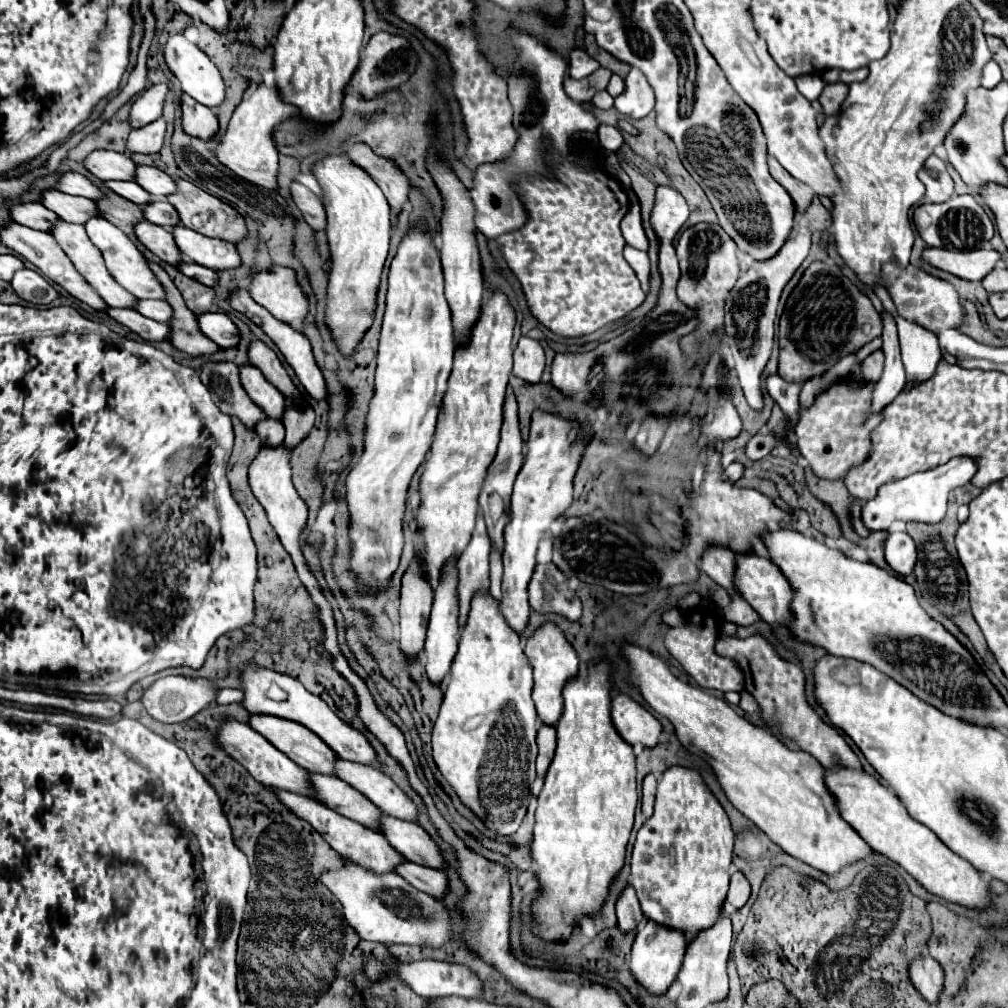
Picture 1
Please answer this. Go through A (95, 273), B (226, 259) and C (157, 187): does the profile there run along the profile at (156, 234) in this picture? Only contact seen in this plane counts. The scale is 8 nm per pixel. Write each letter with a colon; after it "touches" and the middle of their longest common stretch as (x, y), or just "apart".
A: apart
B: touches (177, 246)
C: apart

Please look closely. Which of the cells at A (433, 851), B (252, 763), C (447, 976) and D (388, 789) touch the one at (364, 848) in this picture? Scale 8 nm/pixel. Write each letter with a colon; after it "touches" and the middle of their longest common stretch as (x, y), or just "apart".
A: touches (392, 847)
B: touches (296, 793)
C: apart
D: apart

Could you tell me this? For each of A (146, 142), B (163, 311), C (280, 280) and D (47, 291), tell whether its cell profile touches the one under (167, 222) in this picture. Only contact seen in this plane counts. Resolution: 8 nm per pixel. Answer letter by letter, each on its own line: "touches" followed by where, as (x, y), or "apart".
A: apart
B: apart
C: apart
D: apart

